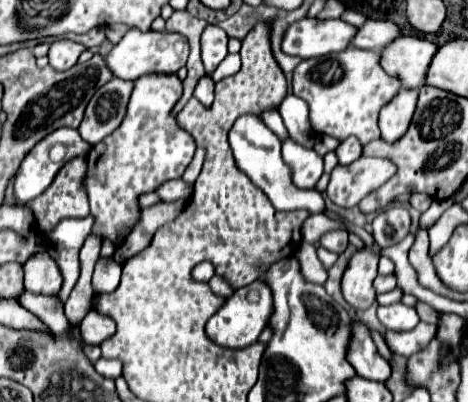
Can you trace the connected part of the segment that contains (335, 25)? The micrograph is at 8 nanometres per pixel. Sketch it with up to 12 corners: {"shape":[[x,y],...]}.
{"shape":[[299,19],[283,35],[287,55],[311,59],[349,47],[341,19]]}

